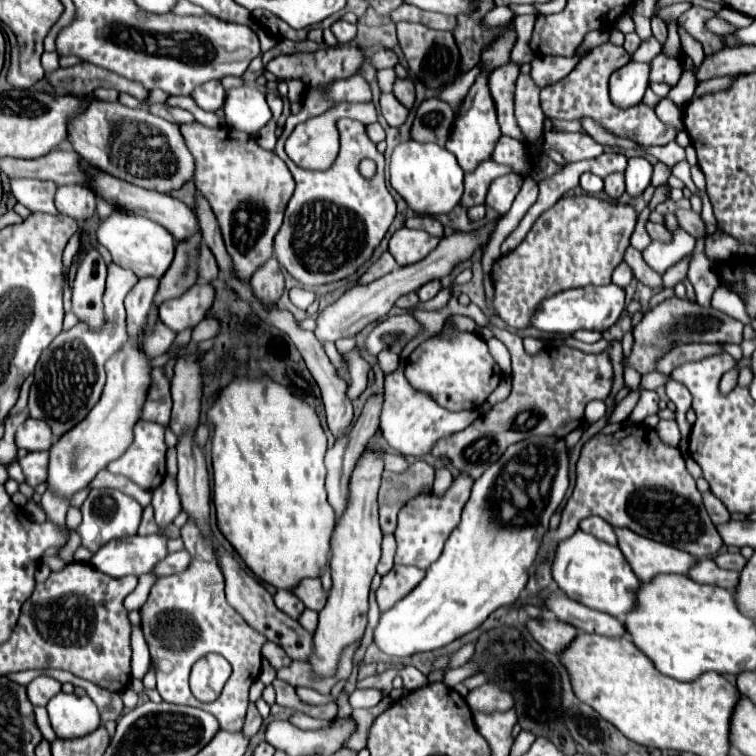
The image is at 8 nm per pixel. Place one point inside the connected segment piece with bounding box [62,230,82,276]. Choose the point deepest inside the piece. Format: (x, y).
(72, 248)

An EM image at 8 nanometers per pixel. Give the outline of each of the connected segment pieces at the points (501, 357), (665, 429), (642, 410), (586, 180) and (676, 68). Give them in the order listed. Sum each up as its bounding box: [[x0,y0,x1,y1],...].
[[487,338,511,374],[655,420,681,446],[629,390,660,422],[581,172,603,194],[649,52,682,83]]

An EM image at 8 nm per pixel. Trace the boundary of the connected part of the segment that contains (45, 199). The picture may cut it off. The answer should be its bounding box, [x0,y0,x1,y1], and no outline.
[11,180,57,214]

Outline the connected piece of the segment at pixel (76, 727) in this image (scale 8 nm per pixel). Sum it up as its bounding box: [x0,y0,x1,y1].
[47,692,101,738]

